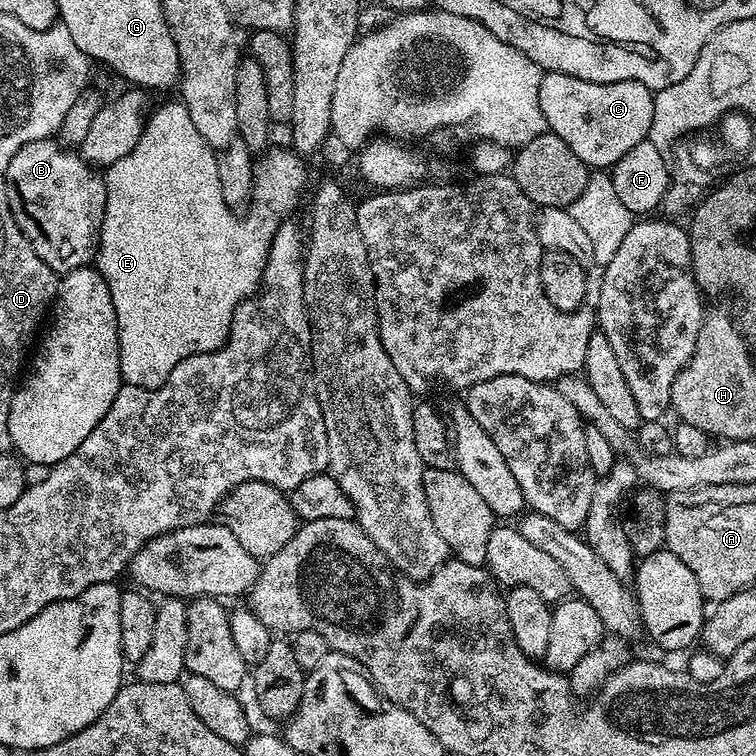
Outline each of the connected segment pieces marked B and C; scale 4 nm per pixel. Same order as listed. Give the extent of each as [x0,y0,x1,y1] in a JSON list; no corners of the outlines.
[[2,138,106,274],[538,72,654,170]]

